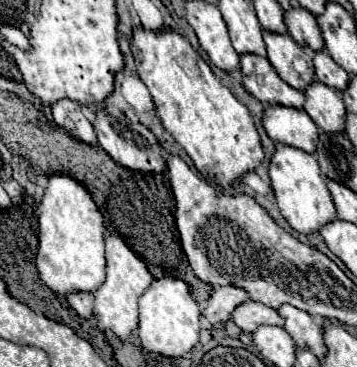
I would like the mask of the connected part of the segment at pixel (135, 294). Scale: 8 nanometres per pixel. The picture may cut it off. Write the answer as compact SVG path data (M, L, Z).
M109 236L105 240L105 258L107 258L107 280L105 284L95 292L95 316L97 316L97 328L101 332L111 330L119 340L127 340L127 336L137 328L139 322L139 310L137 300L149 288L153 276L149 274L147 266L135 256L135 252L119 238Z

